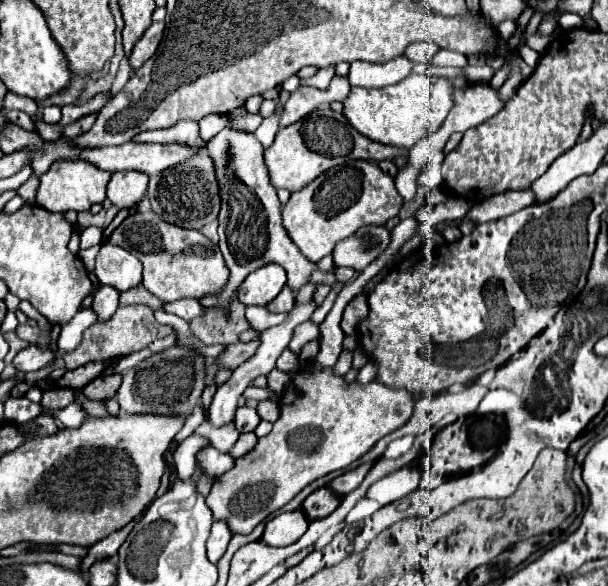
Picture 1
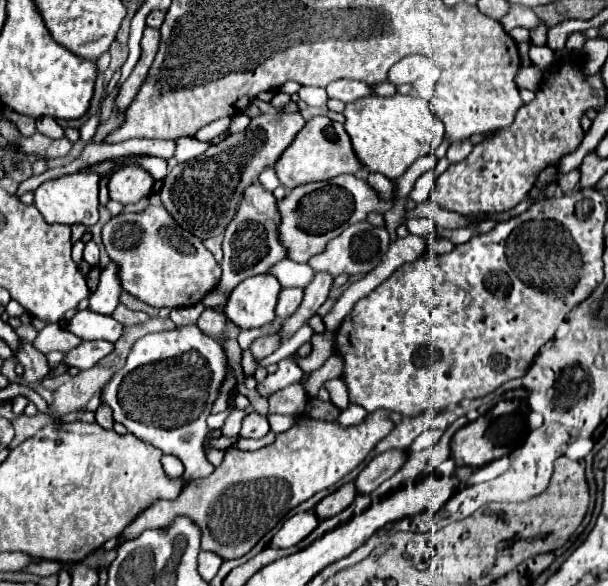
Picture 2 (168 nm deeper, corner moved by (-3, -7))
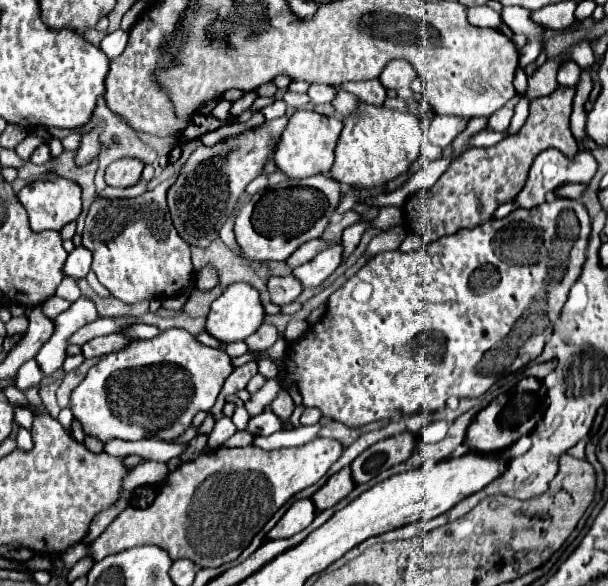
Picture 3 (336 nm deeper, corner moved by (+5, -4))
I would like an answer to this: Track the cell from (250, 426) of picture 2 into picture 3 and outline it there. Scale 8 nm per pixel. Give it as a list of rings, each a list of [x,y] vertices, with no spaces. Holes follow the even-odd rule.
[[[260,412],[258,416],[252,416],[246,430],[250,434],[260,434],[260,436],[268,436],[268,434],[274,434],[278,430],[282,430],[282,420],[274,414],[274,412]]]

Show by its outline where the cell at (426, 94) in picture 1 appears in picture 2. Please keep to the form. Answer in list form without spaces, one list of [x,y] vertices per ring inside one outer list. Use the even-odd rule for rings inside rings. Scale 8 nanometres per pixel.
[[[400,93],[394,97],[378,97],[378,95],[364,97],[364,99],[358,99],[354,103],[348,103],[344,109],[344,117],[346,117],[344,129],[350,135],[354,153],[360,159],[360,163],[368,171],[382,173],[388,179],[398,179],[400,175],[404,175],[406,169],[416,159],[420,159],[426,153],[436,151],[438,145],[442,143],[442,137],[444,137],[444,123],[424,105],[424,101],[420,97],[408,97],[408,95],[400,95]]]

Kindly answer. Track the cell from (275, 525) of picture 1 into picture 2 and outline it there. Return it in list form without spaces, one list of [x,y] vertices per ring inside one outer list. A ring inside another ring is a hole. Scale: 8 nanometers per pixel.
[[[302,511],[296,513],[294,517],[290,517],[282,529],[272,537],[272,545],[274,547],[292,547],[296,543],[300,543],[304,537],[308,537],[316,527],[318,527],[320,519],[314,511]]]

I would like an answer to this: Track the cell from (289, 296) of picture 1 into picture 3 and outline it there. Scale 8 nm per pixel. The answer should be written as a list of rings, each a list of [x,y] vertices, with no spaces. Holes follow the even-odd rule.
[[[292,274],[290,276],[284,276],[284,278],[272,276],[268,280],[268,290],[270,290],[270,296],[272,296],[272,302],[274,304],[286,306],[286,304],[294,302],[300,296],[302,284]]]

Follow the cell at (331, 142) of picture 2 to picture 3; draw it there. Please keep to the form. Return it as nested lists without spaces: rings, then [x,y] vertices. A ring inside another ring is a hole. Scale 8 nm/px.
[[[298,110],[290,120],[288,126],[278,142],[278,148],[274,152],[276,168],[292,180],[302,180],[314,174],[328,174],[334,160],[334,146],[342,132],[342,120],[328,118],[318,112]]]

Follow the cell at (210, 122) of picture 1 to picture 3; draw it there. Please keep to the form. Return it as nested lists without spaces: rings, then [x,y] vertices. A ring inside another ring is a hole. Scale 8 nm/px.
[[[218,100],[216,108],[212,110],[212,116],[218,118],[220,122],[226,122],[226,120],[228,120],[228,112],[230,112],[230,108],[232,108],[232,102],[228,102],[228,100]]]

